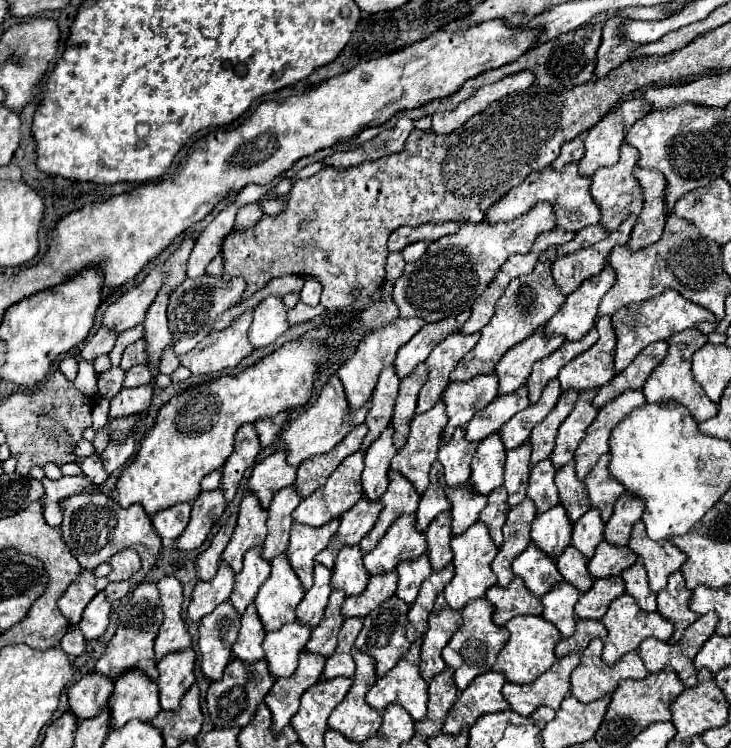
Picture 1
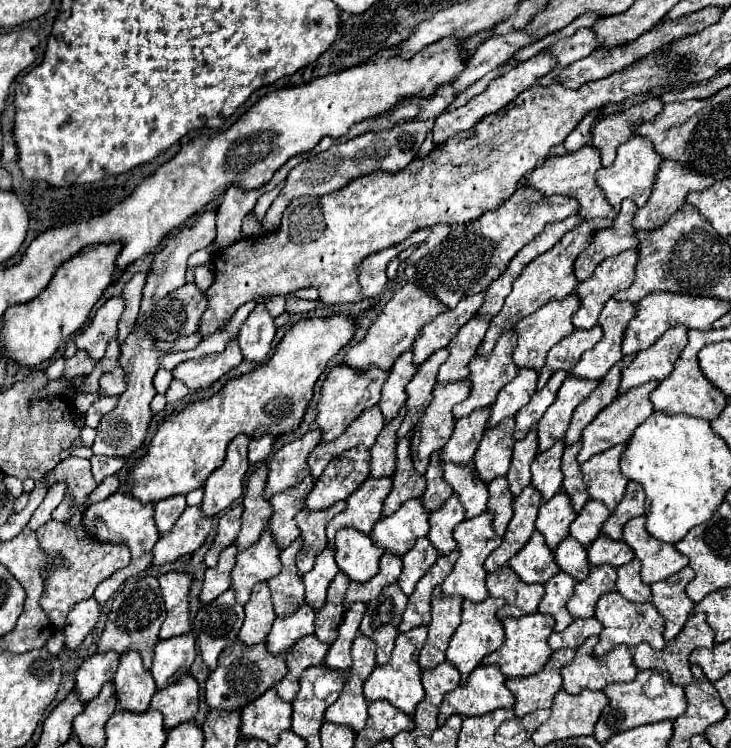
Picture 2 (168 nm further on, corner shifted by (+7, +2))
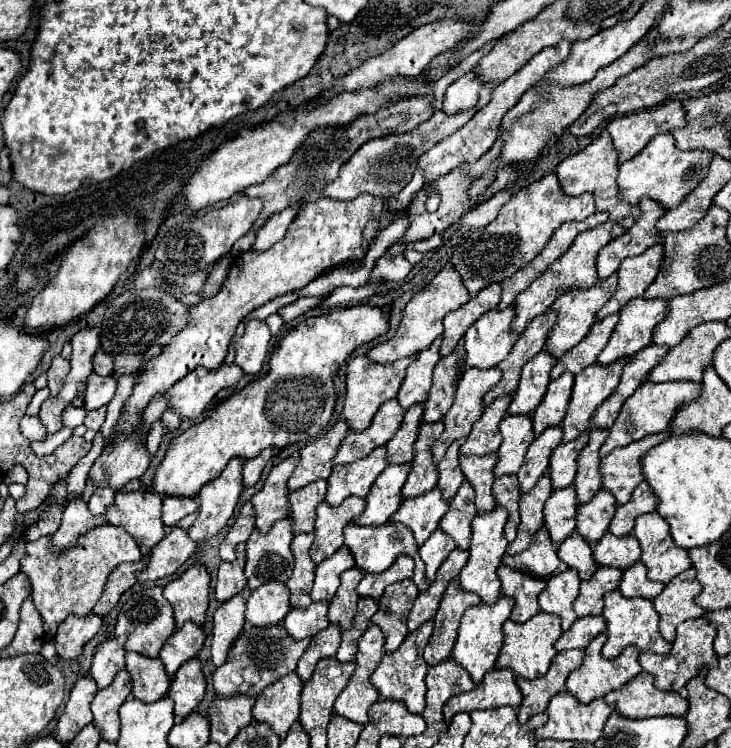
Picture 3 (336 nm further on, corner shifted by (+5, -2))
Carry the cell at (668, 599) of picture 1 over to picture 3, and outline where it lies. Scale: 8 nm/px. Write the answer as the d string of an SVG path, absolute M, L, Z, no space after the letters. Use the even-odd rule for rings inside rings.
M689 568L675 576L663 592L653 600L655 610L659 612L659 632L667 642L675 640L677 624L699 618L705 610L695 604L695 596L701 592L701 582L697 580L695 568Z

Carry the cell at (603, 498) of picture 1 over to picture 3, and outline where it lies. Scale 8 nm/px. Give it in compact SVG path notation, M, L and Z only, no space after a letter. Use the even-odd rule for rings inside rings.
M669 432L641 438L637 442L631 442L627 446L615 448L609 456L601 458L601 482L603 490L611 492L617 500L617 506L629 502L631 492L637 488L637 484L643 480L639 458L653 446L659 444L663 438L667 438Z

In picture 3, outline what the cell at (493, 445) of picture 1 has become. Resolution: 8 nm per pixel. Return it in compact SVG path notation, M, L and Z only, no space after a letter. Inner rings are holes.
M505 416L499 424L501 432L501 446L497 450L497 464L493 468L495 478L501 478L505 474L517 474L519 466L523 464L523 456L527 446L533 442L533 424L529 416Z

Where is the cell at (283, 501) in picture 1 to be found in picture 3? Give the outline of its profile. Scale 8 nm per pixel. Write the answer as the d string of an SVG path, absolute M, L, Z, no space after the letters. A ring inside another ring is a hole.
M317 480L313 484L307 484L301 490L295 490L289 494L291 504L291 520L293 520L293 536L297 534L309 534L315 526L315 508L319 502L323 502L327 490L325 480Z

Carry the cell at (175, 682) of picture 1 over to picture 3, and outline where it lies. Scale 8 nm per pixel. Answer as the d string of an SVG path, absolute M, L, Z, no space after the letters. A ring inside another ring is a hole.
M185 624L181 630L177 630L169 642L161 648L161 660L165 664L165 670L169 676L173 676L185 662L199 656L199 650L203 648L205 632L193 624Z

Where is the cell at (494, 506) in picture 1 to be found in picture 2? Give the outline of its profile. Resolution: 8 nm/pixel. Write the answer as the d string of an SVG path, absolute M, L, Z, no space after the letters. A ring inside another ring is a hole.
M495 478L491 480L491 484L487 484L489 488L489 510L495 514L493 520L493 528L499 536L505 534L509 520L513 518L513 494L507 486L507 478Z

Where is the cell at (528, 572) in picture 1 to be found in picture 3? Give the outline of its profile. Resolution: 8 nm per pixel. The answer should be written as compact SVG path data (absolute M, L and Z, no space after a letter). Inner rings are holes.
M545 528L537 530L537 534L533 536L533 542L525 552L515 556L503 556L503 564L537 578L551 578L567 570L565 562L559 560L557 550L553 548Z

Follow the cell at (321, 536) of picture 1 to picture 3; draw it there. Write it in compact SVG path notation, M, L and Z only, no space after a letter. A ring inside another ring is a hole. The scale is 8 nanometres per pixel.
M349 496L341 506L329 506L321 502L317 506L315 520L315 540L311 546L311 560L319 564L323 558L331 556L335 550L343 546L343 528L351 522L351 518L359 516L365 508L365 500L357 496Z

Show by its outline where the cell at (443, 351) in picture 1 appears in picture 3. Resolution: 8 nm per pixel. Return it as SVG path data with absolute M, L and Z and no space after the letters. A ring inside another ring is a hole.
M513 306L505 310L491 310L483 314L465 332L465 362L463 368L487 370L497 366L517 340L517 332L509 330L515 316Z

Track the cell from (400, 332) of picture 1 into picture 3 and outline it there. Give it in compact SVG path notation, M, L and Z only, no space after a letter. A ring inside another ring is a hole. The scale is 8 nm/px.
M445 266L421 292L417 292L405 306L403 310L403 318L401 318L401 324L395 332L395 336L387 342L381 342L377 344L375 348L371 348L365 356L367 358L373 358L373 362L381 362L381 364L391 364L399 358L405 358L405 356L413 356L415 352L419 350L425 350L435 338L441 336L441 322L445 318L447 312L451 310L457 310L461 308L465 302L469 302L469 294L467 290L461 286L461 278L459 274L451 268L451 266Z

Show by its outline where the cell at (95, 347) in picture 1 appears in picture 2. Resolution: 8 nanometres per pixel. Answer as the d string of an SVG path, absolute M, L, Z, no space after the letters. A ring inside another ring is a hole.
M77 350L75 356L71 356L71 358L65 360L65 372L63 372L63 378L61 380L63 382L69 382L75 376L89 374L93 368L95 368L95 362L83 350Z

